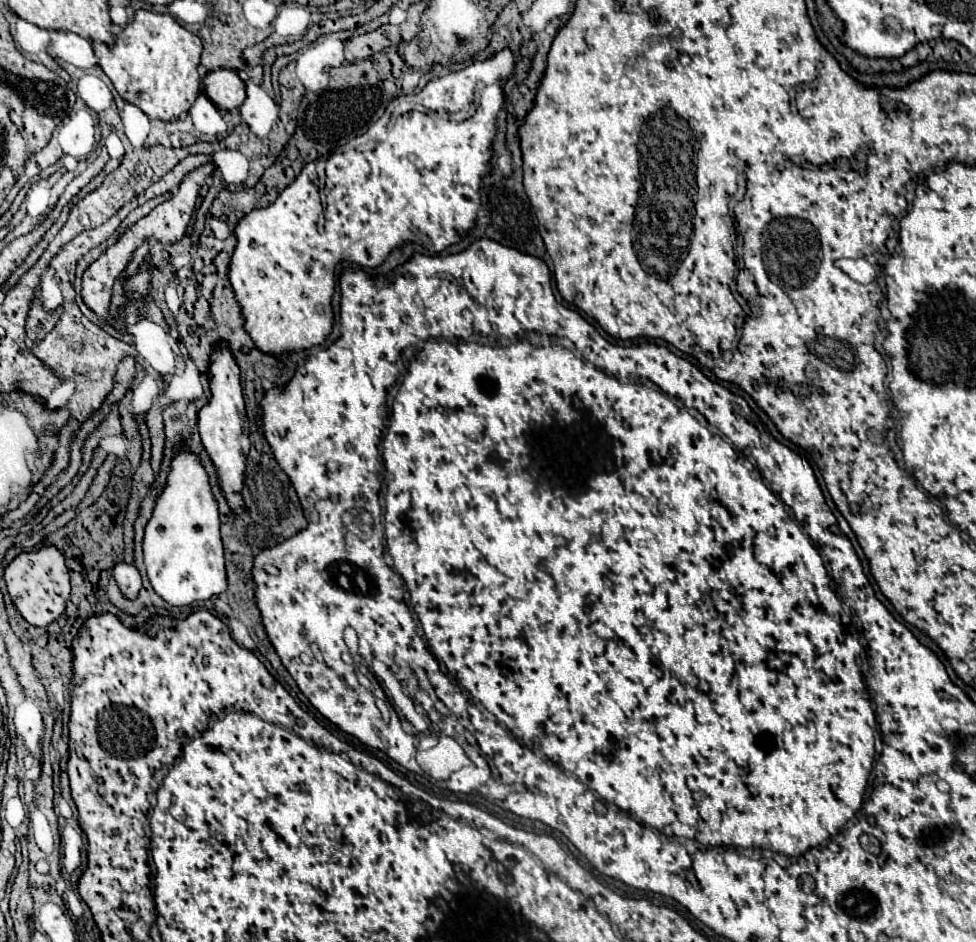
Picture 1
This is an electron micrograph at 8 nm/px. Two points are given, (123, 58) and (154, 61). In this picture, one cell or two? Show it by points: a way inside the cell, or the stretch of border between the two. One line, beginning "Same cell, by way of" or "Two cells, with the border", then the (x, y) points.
Same cell, by way of (138, 57)

